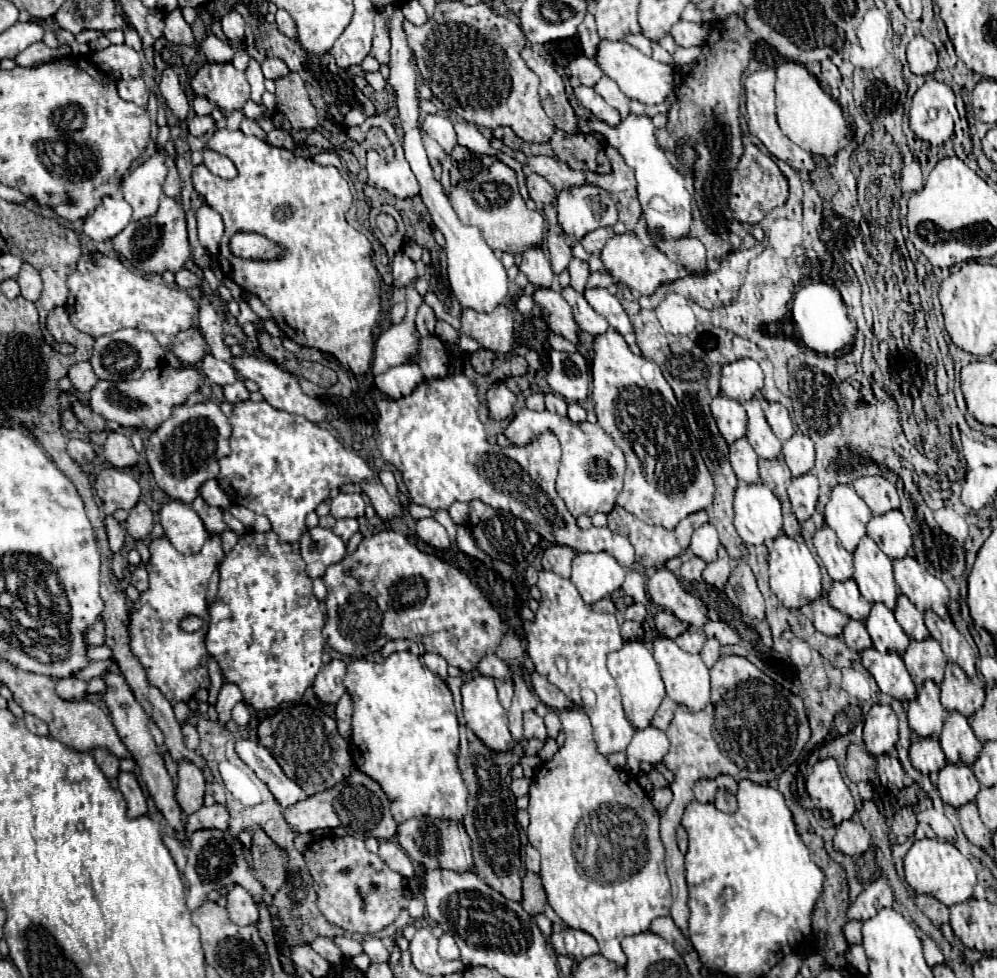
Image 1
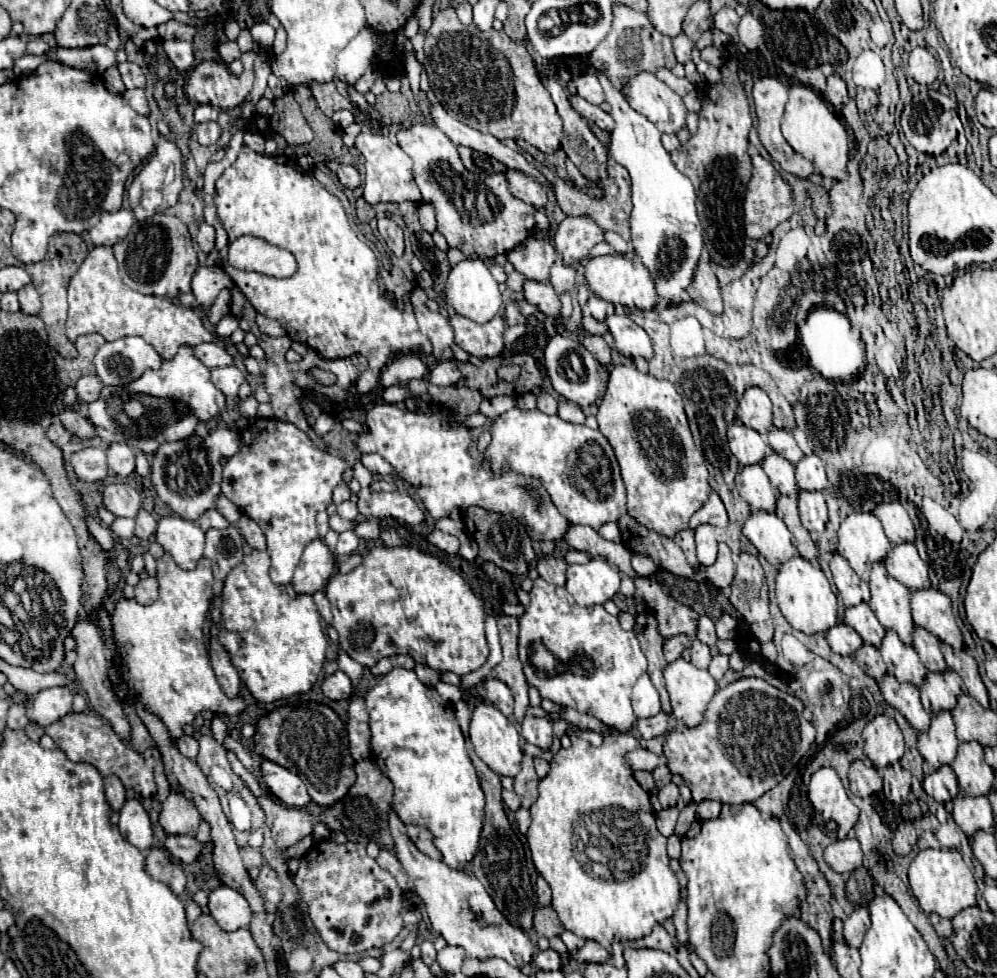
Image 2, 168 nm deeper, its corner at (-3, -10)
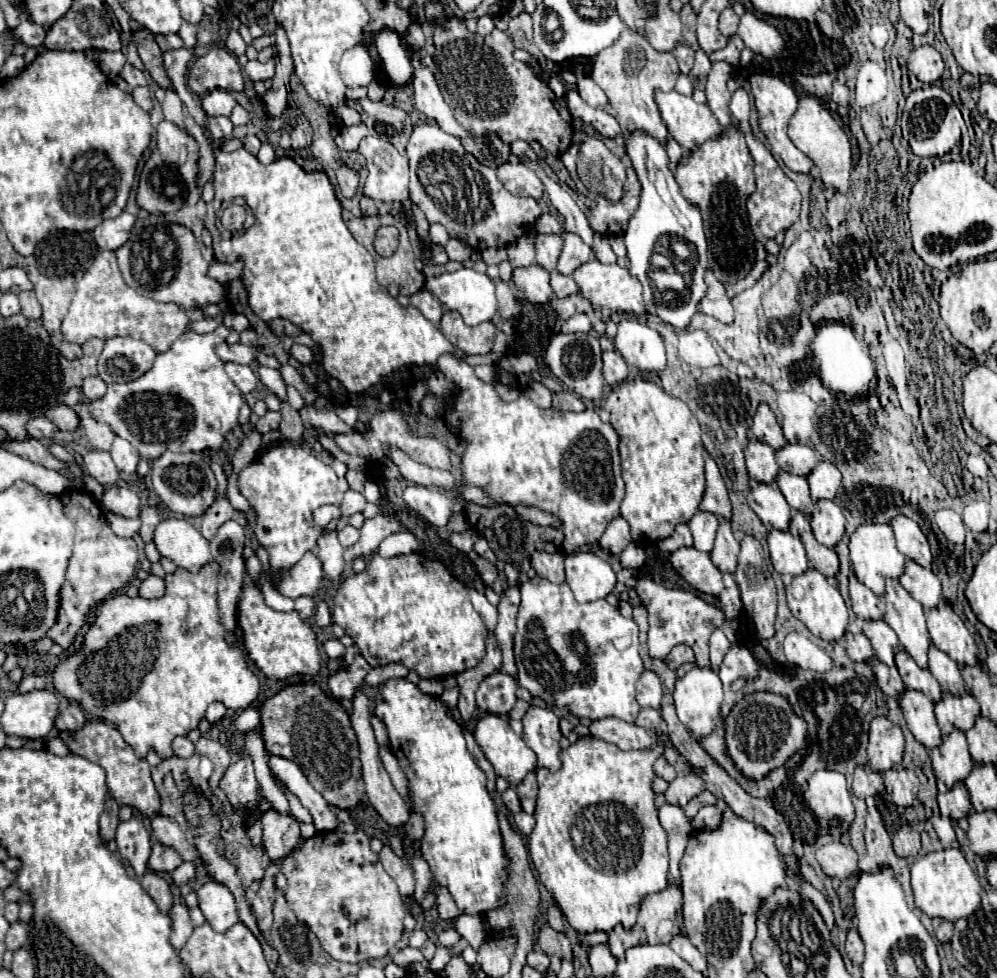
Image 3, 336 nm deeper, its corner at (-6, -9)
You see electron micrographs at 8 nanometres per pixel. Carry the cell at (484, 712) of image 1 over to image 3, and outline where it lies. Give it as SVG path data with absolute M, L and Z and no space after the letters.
M488 713L488 715L480 717L478 723L476 723L476 729L474 729L474 739L482 747L486 759L492 763L496 775L504 777L512 785L518 785L520 779L524 779L524 775L528 771L536 769L536 753L532 749L528 749L526 743L524 743L524 739L518 737L512 731L512 727L508 723L508 717L504 717L504 715L492 715L492 713Z

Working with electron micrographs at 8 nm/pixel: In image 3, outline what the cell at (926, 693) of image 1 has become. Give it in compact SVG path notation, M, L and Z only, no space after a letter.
M954 729L942 739L938 747L930 749L930 759L936 779L946 787L952 787L956 781L964 781L968 777L968 771L972 769L972 757L960 729Z

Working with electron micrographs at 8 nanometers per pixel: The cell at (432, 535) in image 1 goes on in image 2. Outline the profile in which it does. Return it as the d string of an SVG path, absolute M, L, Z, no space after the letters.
M433 530L427 538L433 546L437 546L439 550L443 552L449 552L449 554L457 554L459 552L459 538L457 536L451 536L451 534L445 534L441 530Z

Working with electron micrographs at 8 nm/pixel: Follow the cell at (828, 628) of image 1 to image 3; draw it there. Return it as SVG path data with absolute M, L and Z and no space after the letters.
M846 631L844 641L846 641L846 653L852 661L868 661L874 657L874 649L866 635L862 635L862 633L854 635L854 633Z

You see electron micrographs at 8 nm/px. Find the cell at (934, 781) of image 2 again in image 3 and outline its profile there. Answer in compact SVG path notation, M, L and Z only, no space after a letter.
M962 781L954 783L954 787L950 787L946 793L938 793L938 805L940 805L940 813L954 821L964 819L972 811L968 791Z

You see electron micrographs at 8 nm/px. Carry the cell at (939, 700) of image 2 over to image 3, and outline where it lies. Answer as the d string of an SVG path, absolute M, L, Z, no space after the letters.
M944 691L942 699L934 707L934 713L942 735L948 735L948 731L952 731L954 727L960 731L968 731L968 727L972 727L972 719L980 715L980 705L976 703L972 693L960 697Z

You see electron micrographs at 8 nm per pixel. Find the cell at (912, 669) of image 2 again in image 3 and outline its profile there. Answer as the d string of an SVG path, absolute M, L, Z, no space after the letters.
M900 649L894 657L896 661L896 667L900 671L900 677L904 681L904 685L908 689L916 689L916 691L922 691L924 695L928 695L932 701L940 699L942 695L942 689L938 685L938 681L932 677L932 673L928 669L922 669L916 665L916 661L904 651Z

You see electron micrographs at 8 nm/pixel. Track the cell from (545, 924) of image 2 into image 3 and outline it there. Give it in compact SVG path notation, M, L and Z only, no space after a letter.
M544 923L540 927L538 933L538 945L542 947L542 951L546 955L560 955L564 959L572 959L572 949L570 949L570 941L564 933L554 931L548 923Z

